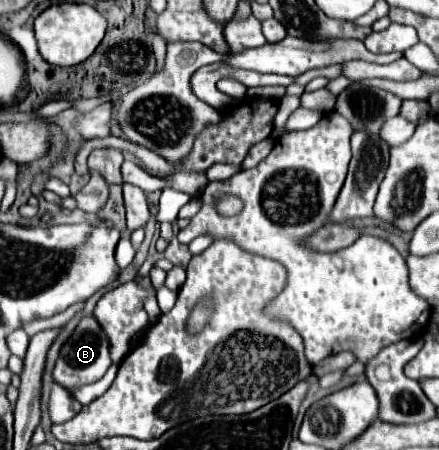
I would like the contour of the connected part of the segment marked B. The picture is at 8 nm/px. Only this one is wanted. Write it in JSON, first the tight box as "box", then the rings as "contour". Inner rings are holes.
{"box":[53,317,113,389],"contour":[[[83,317],[79,325],[75,327],[73,335],[61,347],[59,359],[53,369],[53,379],[65,389],[71,389],[71,385],[85,385],[85,383],[99,381],[111,365],[113,363],[111,363],[111,353],[109,353],[109,339],[105,331],[99,327],[95,317]]]}

